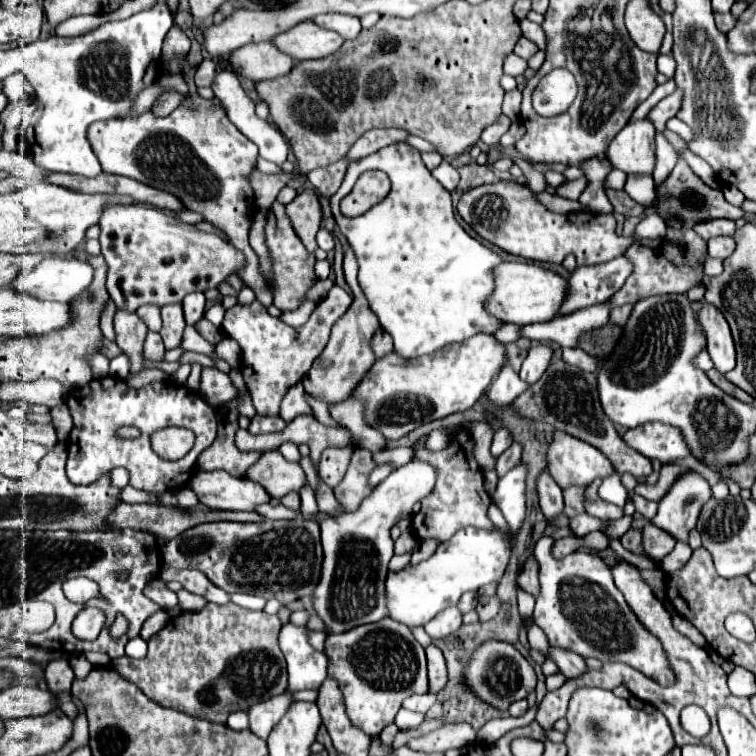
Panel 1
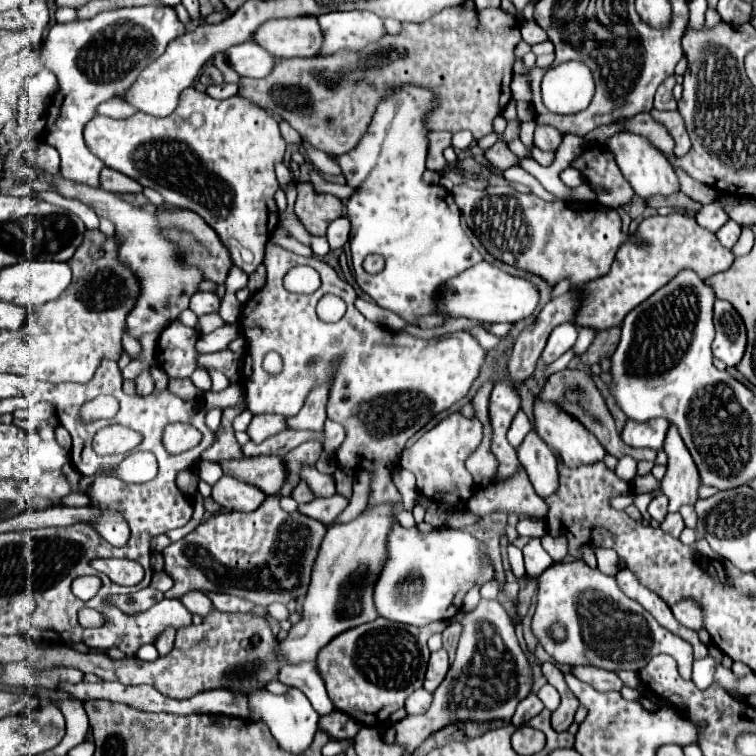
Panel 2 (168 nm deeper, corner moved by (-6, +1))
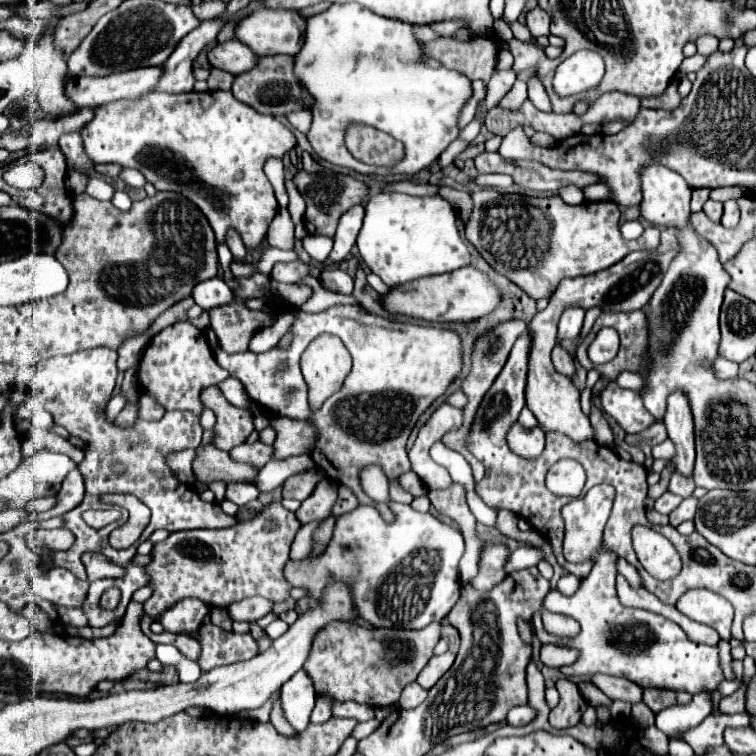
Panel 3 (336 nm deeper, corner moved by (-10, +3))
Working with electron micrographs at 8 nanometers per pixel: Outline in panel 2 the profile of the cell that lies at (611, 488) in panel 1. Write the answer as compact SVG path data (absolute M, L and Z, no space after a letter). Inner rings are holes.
M622 457L622 459L618 459L616 475L622 477L624 481L632 481L632 479L636 477L636 461L634 461L632 457Z

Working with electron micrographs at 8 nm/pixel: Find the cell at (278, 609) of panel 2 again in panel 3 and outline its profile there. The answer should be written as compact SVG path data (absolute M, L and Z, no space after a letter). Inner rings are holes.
M250 597L250 599L242 599L238 603L228 605L228 613L234 621L256 621L264 615L268 615L272 611L274 603L264 599L264 597Z

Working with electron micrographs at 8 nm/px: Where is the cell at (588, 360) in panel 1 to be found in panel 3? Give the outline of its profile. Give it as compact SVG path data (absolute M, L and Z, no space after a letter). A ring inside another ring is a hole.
M622 371L618 377L616 377L616 383L624 389L634 389L634 391L640 391L642 389L642 379L638 377L638 373L632 373L632 371Z

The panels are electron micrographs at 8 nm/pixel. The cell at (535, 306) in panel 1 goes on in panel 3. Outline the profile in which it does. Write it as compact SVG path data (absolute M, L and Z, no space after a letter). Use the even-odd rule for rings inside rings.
M466 265L458 271L422 277L400 287L394 287L386 297L382 297L384 307L392 313L410 315L430 323L448 323L448 321L474 321L492 313L502 303L502 291L490 277L472 265Z

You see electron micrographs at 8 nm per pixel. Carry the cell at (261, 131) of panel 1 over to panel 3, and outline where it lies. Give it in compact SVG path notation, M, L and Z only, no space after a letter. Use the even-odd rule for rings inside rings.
M292 179L286 181L286 191L288 191L288 195L290 195L290 205L288 205L290 217L292 217L294 223L298 223L298 221L302 221L302 217L304 217L304 199L302 199L302 195L298 193L298 189L294 187L294 181L292 181Z

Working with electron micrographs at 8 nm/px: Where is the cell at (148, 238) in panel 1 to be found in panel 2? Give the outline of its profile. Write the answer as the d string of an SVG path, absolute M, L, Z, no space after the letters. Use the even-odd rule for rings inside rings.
M44 177L46 181L56 185L56 191L62 193L64 197L74 197L84 203L90 203L100 217L108 217L116 225L116 235L120 237L120 259L134 269L134 273L140 279L142 293L138 297L138 305L130 311L126 325L128 325L128 335L134 339L140 339L146 333L160 333L170 325L184 309L188 309L190 297L198 291L198 283L204 279L202 273L194 267L186 267L178 261L178 251L176 245L170 243L156 221L154 213L140 211L138 207L126 203L124 199L112 195L110 191L104 189L90 189L86 185L78 185L72 181L66 181L64 177Z

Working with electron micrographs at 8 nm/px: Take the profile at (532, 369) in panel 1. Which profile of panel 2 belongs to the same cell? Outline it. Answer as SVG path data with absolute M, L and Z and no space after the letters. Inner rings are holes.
M562 323L562 325L558 325L558 327L550 333L550 337L548 337L546 349L544 349L544 353L542 353L542 361L544 361L544 363L556 361L562 353L566 353L566 351L574 345L576 337L578 337L578 329L576 329L574 323Z

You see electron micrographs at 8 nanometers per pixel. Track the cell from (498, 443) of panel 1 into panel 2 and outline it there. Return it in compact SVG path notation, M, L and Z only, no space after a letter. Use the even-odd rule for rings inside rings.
M518 411L516 417L514 417L514 421L512 421L512 425L510 425L510 429L508 429L508 441L510 441L510 445L518 447L530 431L532 431L530 419L526 417L524 411Z

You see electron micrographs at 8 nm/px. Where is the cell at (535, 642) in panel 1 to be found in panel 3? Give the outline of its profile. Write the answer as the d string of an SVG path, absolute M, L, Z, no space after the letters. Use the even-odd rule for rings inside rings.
M748 713L708 715L700 725L680 733L678 739L686 741L695 753L704 755L707 747L724 744L723 733L727 727L750 727L750 721L752 717L748 717Z

